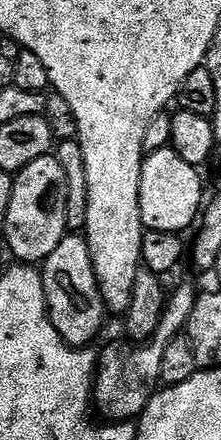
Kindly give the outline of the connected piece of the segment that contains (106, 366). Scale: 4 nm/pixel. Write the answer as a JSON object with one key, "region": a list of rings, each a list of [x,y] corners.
{"region":[[[179,286],[170,291],[167,306],[163,309],[161,324],[157,332],[146,344],[132,344],[130,341],[111,342],[97,354],[98,370],[93,387],[93,406],[99,409],[100,419],[111,424],[127,424],[138,419],[145,412],[149,400],[161,386],[161,363],[165,356],[165,348],[174,338],[180,337],[186,331],[187,321],[193,312],[193,304],[197,290],[191,286]]]}

